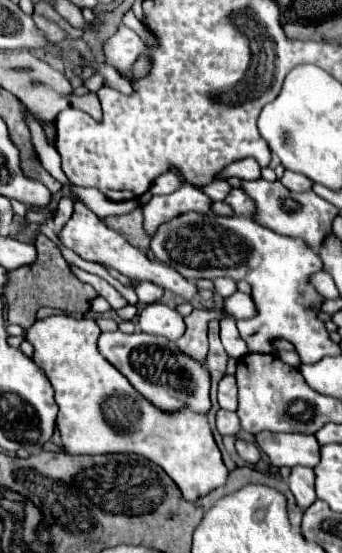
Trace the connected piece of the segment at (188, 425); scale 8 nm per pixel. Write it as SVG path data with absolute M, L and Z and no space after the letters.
M67 314L49 316L45 320L35 322L27 332L27 340L33 344L33 362L47 374L53 390L55 390L55 402L59 406L57 414L57 426L61 432L61 442L65 452L69 454L109 454L109 452L127 452L127 454L139 454L147 460L159 464L181 488L185 500L197 500L199 496L205 496L213 488L219 488L227 480L227 466L221 460L221 452L215 444L215 438L211 434L209 422L205 414L197 414L191 410L179 410L179 412L163 412L155 408L147 398L143 398L129 380L111 366L97 350L97 338L101 330L95 324L93 318L75 320Z

